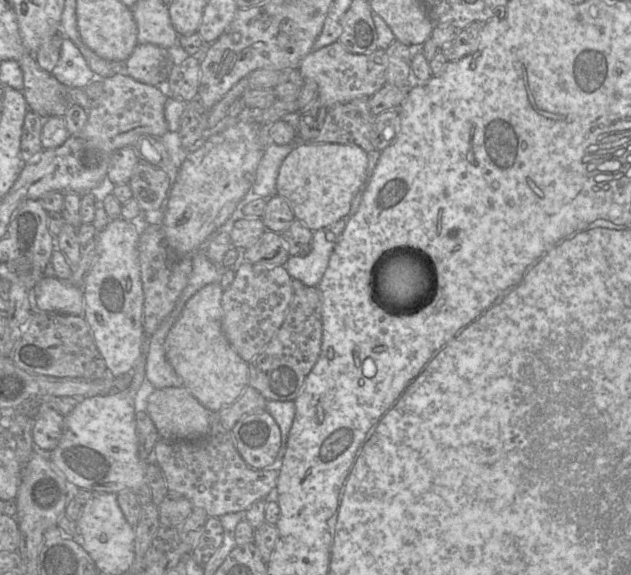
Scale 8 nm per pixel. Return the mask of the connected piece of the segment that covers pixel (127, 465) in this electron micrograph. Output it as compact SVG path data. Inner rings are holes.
M143 336L143 341L141 345L141 355L139 356L139 358L137 359L133 368L130 371L132 381L128 388L126 388L125 390L121 392L108 395L108 396L96 395L93 397L79 399L78 404L74 407L71 413L64 416L64 426L63 426L61 439L57 447L50 452L49 458L52 461L52 463L62 472L62 474L64 475L64 477L69 483L72 483L73 485L76 485L83 489L91 490L93 492L106 492L106 493L118 494L119 492L125 491L125 490L135 491L142 484L146 482L146 471L147 471L147 466L150 460L142 460L139 456L138 439L136 435L136 423L135 423L135 414L136 414L135 396L137 392L139 391L143 380L145 379L146 359L147 359L149 350L150 350L150 337Z

